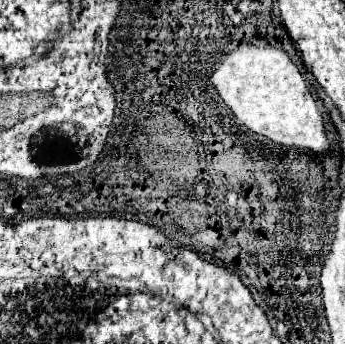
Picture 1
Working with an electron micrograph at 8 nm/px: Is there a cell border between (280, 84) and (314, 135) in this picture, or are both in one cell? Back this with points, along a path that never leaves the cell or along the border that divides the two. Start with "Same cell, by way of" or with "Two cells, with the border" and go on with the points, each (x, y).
Same cell, by way of (290, 113)

